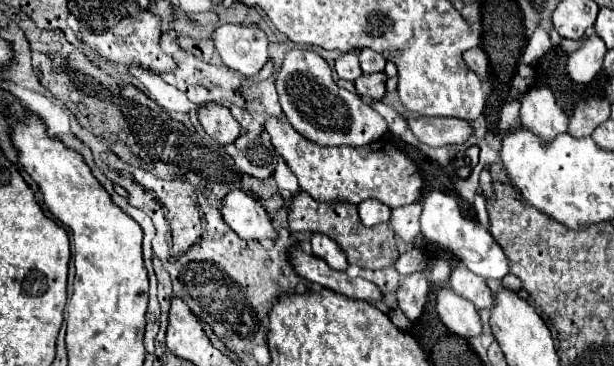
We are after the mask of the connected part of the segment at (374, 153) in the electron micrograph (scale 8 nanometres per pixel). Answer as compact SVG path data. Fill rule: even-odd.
M269 117L263 131L269 133L273 147L297 175L299 185L315 189L315 201L359 205L365 199L379 199L387 207L397 209L419 199L423 179L417 165L389 141L373 141L361 149L351 145L323 147L299 135L287 119L277 117Z

